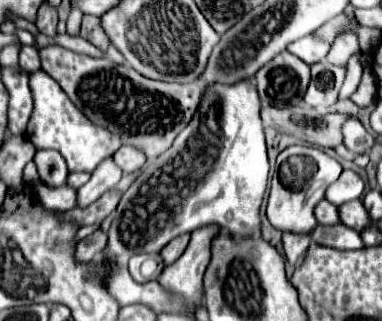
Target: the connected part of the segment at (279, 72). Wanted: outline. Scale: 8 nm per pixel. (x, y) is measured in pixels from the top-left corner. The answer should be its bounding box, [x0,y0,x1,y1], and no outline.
[255,52,309,108]

